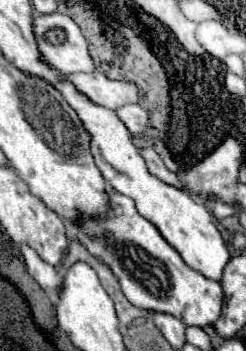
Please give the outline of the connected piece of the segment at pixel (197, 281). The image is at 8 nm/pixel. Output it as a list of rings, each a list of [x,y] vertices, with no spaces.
[[[109,189],[111,207],[117,207],[117,215],[101,227],[77,227],[79,239],[85,243],[91,255],[97,255],[103,263],[109,263],[113,273],[121,281],[125,297],[139,309],[151,313],[167,313],[181,319],[185,325],[207,329],[219,315],[223,305],[223,289],[219,283],[197,275],[197,271],[185,267],[181,255],[165,243],[161,233],[135,209],[135,201]]]

